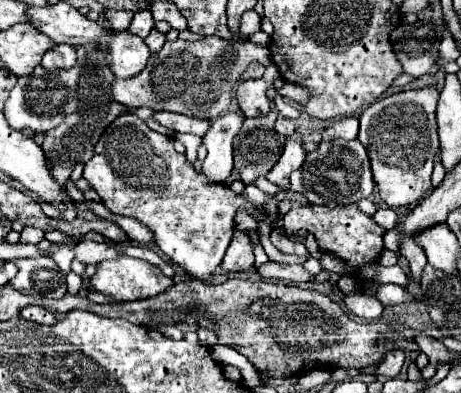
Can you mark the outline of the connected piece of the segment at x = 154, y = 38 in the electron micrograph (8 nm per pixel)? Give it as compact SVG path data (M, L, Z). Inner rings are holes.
M153 29L153 31L145 37L145 43L149 45L149 49L151 49L153 53L157 53L157 51L163 47L163 43L165 43L165 33Z

